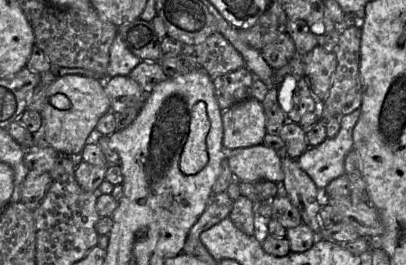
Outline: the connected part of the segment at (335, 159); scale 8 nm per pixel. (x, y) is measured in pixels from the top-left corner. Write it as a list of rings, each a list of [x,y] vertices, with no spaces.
[[[360,108],[340,119],[340,130],[336,136],[327,137],[322,143],[309,147],[296,159],[299,167],[314,181],[318,189],[344,174],[344,161],[353,149],[353,129],[359,119]]]

